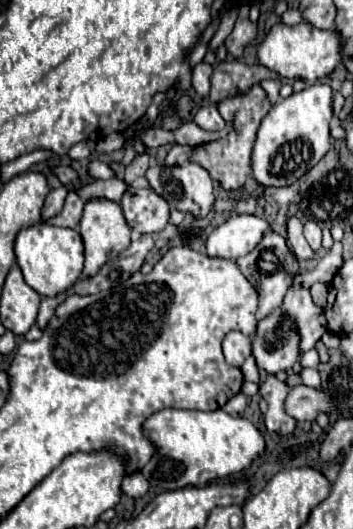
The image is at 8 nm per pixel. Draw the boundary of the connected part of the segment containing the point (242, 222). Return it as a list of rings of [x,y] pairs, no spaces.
[[[257,215],[229,217],[209,235],[207,255],[235,261],[251,253],[265,235],[265,231],[269,231],[269,223]]]

